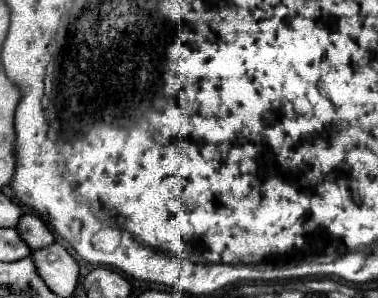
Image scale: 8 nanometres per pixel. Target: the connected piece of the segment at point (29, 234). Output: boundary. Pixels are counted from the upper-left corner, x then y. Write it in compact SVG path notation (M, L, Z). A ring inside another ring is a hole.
M24 214L18 220L16 230L20 232L22 240L30 246L30 248L44 248L50 246L54 242L52 232L48 230L48 226L36 216L36 214Z

